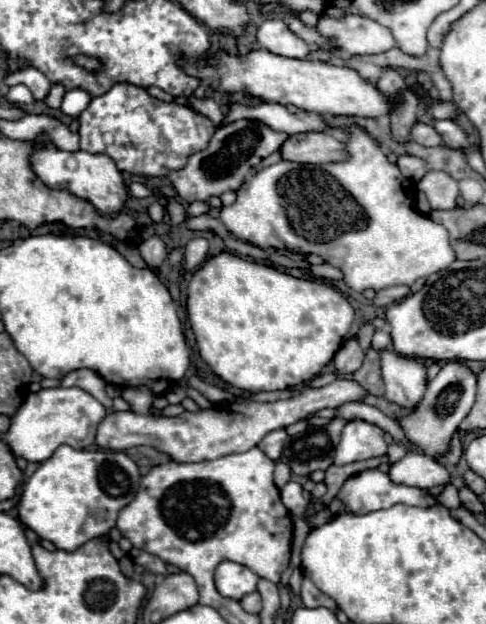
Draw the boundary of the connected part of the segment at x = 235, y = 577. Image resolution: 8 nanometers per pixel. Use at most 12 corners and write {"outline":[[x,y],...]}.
{"outline":[[236,562],[214,572],[216,590],[232,600],[254,592],[260,578]]}

